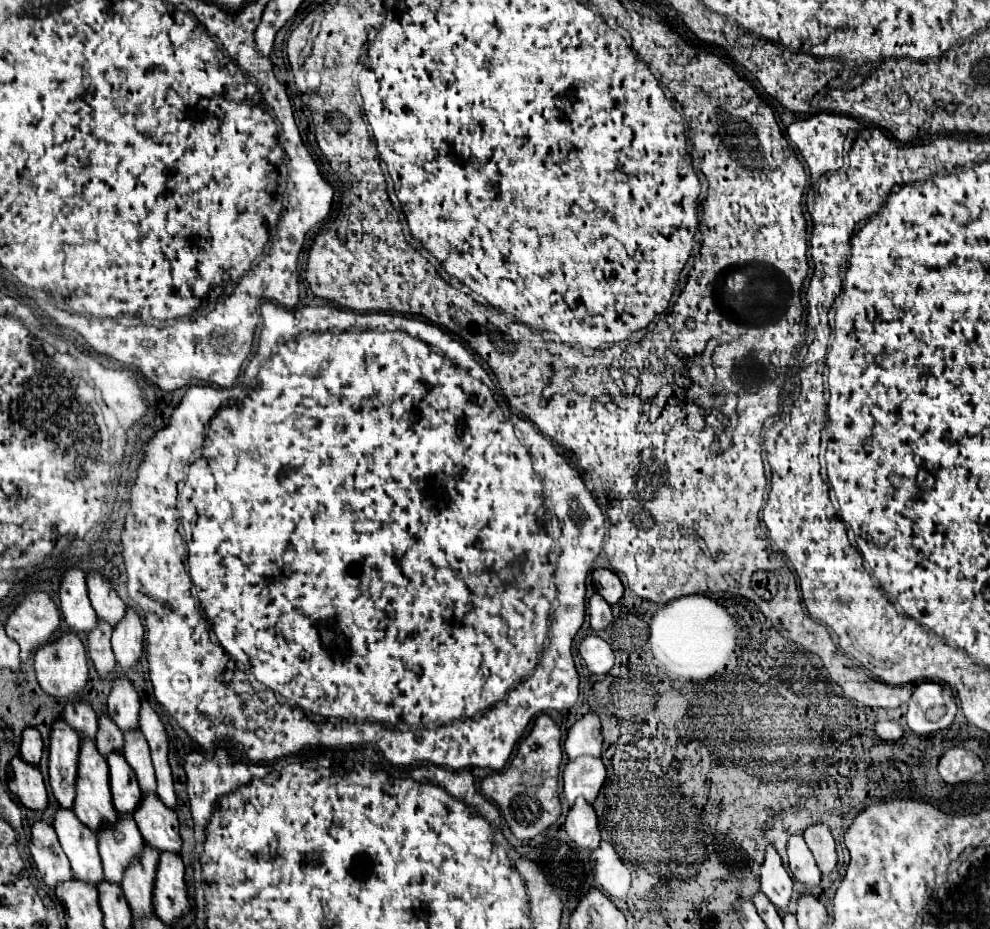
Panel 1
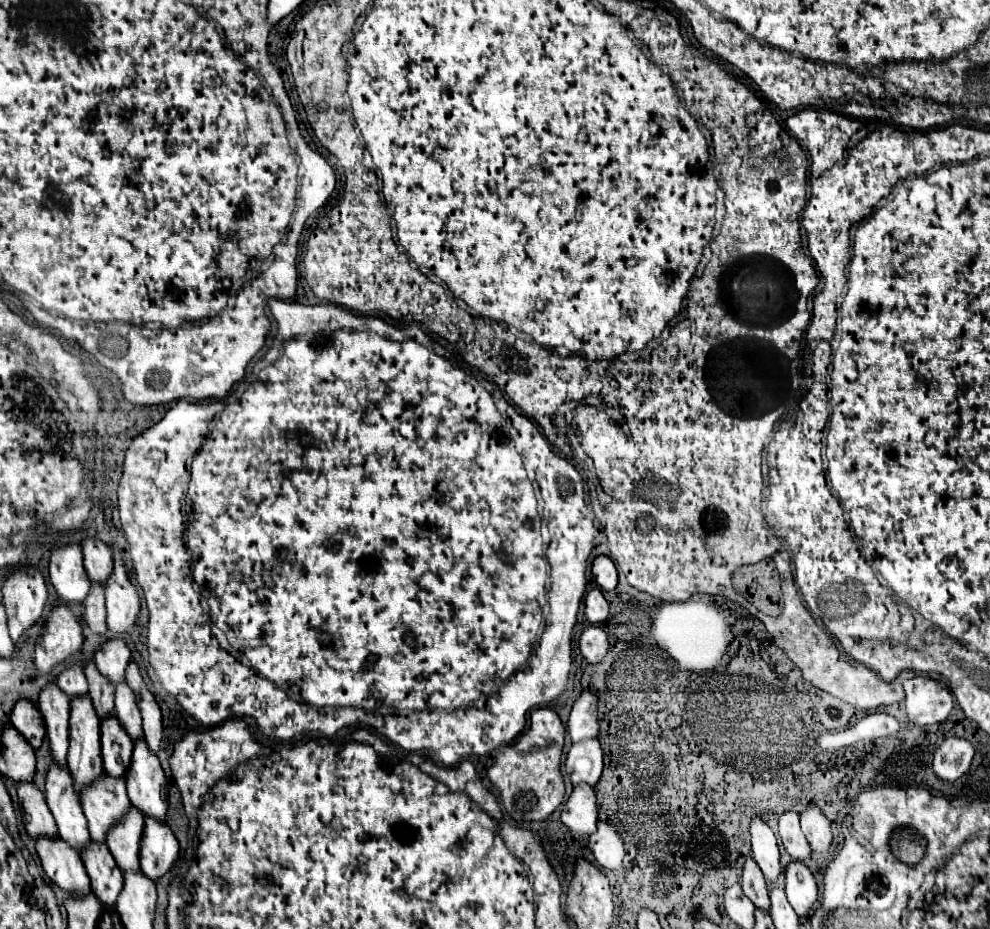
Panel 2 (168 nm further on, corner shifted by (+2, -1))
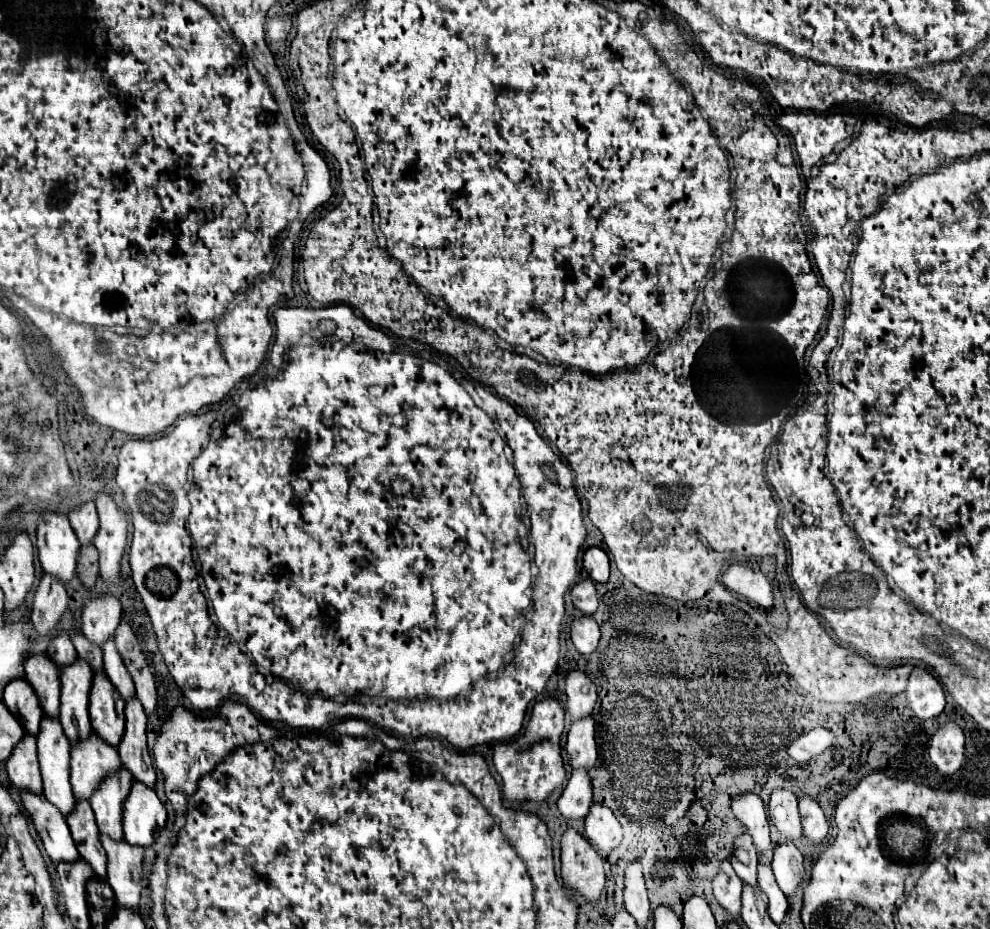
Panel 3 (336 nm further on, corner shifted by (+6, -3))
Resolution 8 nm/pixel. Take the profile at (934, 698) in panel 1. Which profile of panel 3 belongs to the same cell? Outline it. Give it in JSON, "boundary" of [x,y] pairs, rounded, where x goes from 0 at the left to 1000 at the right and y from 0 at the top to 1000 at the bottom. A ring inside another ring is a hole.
{"boundary":[[[925,718],[917,731],[915,752],[927,774],[941,774],[954,765],[956,748],[949,733],[935,720]]]}

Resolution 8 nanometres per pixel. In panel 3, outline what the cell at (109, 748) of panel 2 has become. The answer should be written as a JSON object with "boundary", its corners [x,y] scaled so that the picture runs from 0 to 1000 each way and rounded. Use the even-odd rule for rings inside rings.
{"boundary":[[[105,724],[95,727],[91,742],[91,776],[95,789],[109,802],[119,804],[125,791],[125,755]]]}

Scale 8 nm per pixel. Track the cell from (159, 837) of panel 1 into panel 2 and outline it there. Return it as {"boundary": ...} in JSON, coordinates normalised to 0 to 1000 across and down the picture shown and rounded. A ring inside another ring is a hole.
{"boundary":[[[147,795],[135,798],[133,821],[127,828],[127,843],[133,867],[137,867],[143,875],[154,877],[158,882],[168,879],[170,839],[166,836],[158,811],[149,806]]]}

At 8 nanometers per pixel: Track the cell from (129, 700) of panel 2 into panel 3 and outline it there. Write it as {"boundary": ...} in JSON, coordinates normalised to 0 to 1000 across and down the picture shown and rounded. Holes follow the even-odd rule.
{"boundary":[[[115,690],[105,692],[103,701],[105,701],[105,722],[107,722],[109,731],[113,733],[113,737],[117,740],[117,744],[121,746],[121,750],[125,755],[133,752],[135,750],[135,735],[133,735],[133,729],[127,722],[127,718],[125,718],[119,701],[117,701]]]}

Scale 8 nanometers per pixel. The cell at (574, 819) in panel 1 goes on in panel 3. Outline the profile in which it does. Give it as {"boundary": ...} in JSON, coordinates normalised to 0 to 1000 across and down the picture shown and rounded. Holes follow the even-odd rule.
{"boundary":[[[584,828],[578,832],[572,849],[564,860],[564,871],[570,882],[590,882],[598,867],[598,845],[594,832]]]}

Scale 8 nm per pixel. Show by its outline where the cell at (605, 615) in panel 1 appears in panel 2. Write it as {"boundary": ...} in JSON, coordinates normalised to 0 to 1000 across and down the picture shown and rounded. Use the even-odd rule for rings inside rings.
{"boundary":[[[598,634],[592,638],[590,643],[590,658],[592,658],[592,664],[596,671],[606,671],[606,668],[612,668],[614,664],[614,649],[608,640],[606,634]]]}

